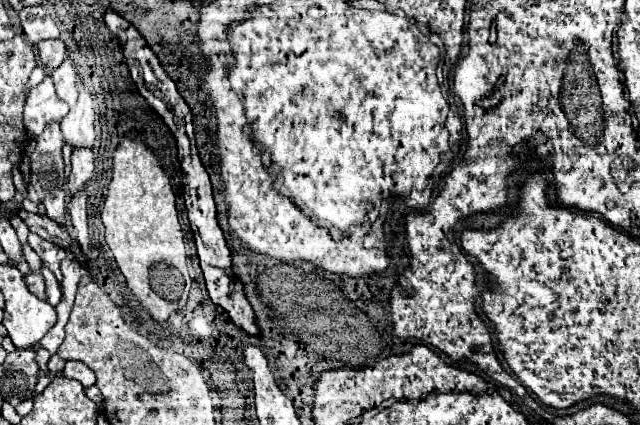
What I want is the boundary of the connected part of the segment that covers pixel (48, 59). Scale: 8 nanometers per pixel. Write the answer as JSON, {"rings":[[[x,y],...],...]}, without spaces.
{"rings":[[[41,40],[37,44],[37,52],[39,52],[41,66],[53,70],[53,68],[61,66],[67,50],[65,50],[65,44],[61,40]]]}

